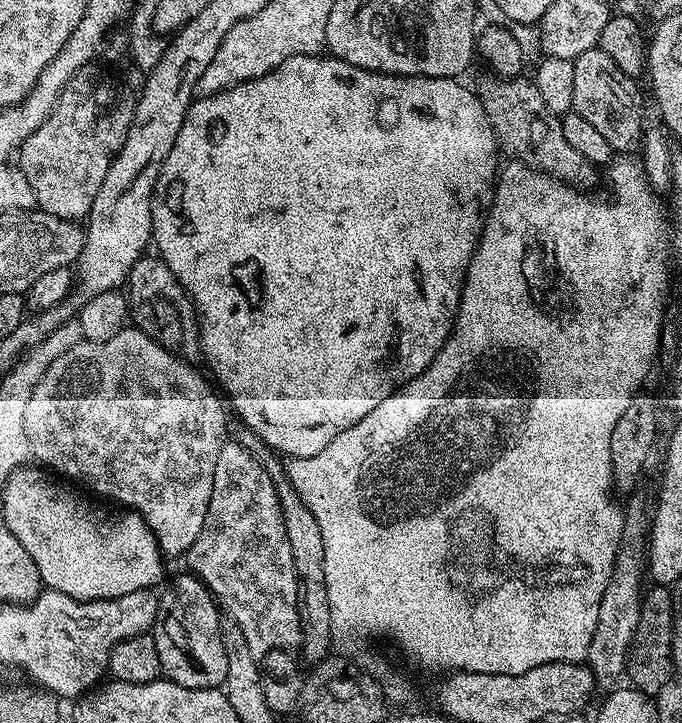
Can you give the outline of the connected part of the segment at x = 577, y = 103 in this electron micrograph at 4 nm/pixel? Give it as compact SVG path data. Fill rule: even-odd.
M598 46L578 54L574 66L574 102L572 111L582 114L610 142L613 153L628 154L641 147L644 139L644 96L640 93L637 77L622 74Z

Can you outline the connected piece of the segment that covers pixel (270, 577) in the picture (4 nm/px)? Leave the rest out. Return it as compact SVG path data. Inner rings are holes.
M226 442L222 446L222 454L218 454L206 522L202 522L202 534L198 534L194 546L190 546L186 553L187 560L192 567L189 568L191 575L197 576L208 587L227 619L233 620L241 628L242 638L246 638L246 646L253 656L263 658L267 652L276 652L279 648L299 649L302 622L298 610L298 578L276 487L258 458L254 458L254 454L240 444Z

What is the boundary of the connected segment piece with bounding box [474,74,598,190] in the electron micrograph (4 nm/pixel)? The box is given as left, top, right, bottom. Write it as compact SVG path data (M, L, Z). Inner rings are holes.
M500 74L491 75L482 77L474 84L474 91L490 118L499 151L503 155L505 152L509 161L525 164L543 176L553 176L574 188L592 190L596 184L597 165L584 160L582 154L578 154L578 150L566 142L566 134L562 134L560 125L561 117L546 110L546 102L542 102L542 94L538 94L535 82L525 78L505 78Z

